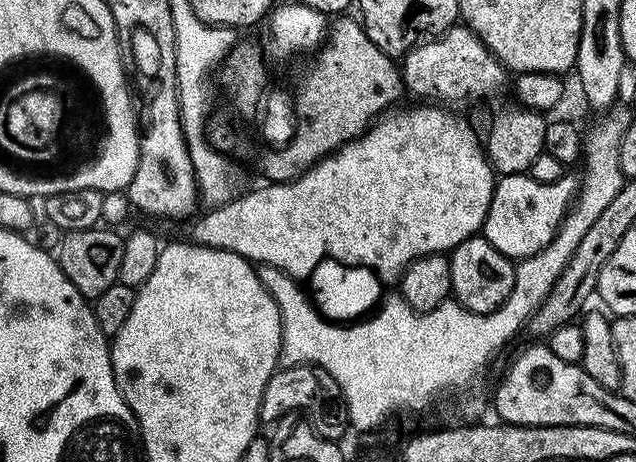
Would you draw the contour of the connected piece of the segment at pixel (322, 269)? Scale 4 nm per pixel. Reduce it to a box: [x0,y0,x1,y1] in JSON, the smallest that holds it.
[305,260,387,328]

